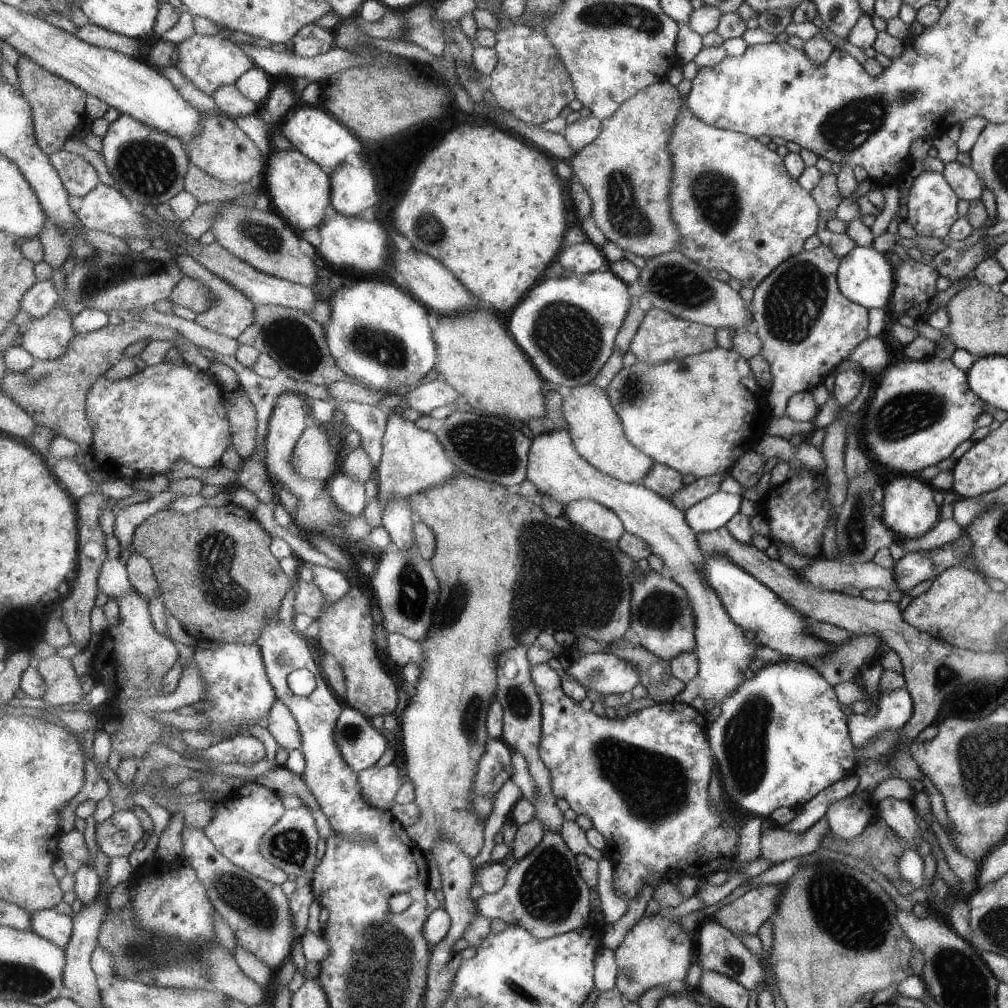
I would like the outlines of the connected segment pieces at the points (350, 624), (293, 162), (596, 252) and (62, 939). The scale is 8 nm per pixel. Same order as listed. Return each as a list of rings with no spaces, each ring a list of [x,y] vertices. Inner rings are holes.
[[[352,586],[339,602],[323,614],[319,622],[318,642],[325,653],[332,654],[343,665],[347,681],[347,703],[372,720],[395,712],[399,692],[393,678],[387,674],[375,644],[375,622],[371,614],[369,596]]]
[[[275,148],[264,170],[267,171],[265,182],[272,209],[279,212],[297,233],[305,228],[320,230],[324,220],[335,214],[330,173],[304,152]]]
[[[589,240],[574,245],[566,244],[557,261],[569,274],[587,274],[608,267],[608,262],[600,246]]]
[[[41,909],[32,914],[31,930],[50,940],[58,947],[66,948],[74,929],[74,917],[55,909]]]

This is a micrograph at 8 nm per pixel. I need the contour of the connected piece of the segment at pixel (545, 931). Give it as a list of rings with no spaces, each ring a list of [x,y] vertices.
[[[547,831],[541,844],[511,867],[507,882],[499,892],[490,895],[484,894],[477,900],[478,914],[490,918],[490,920],[500,918],[507,925],[521,925],[539,939],[550,939],[561,933],[589,926],[592,891],[593,888],[589,888],[587,882],[583,880],[580,866],[577,866],[577,858],[565,839],[559,833]]]

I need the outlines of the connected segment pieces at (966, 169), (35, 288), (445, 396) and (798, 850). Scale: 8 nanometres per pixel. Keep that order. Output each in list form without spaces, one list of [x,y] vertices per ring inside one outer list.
[[[958,161],[944,163],[942,175],[947,177],[959,200],[971,202],[975,197],[980,198],[984,184],[970,166],[960,164]]]
[[[38,280],[24,296],[22,310],[29,316],[41,318],[51,314],[60,300],[60,292],[54,280]]]
[[[442,377],[404,394],[403,408],[411,407],[421,415],[431,414],[438,406],[449,406],[463,400],[462,394]]]
[[[825,815],[803,832],[786,831],[781,826],[767,828],[760,832],[758,858],[767,858],[774,865],[793,857],[808,855],[818,848],[827,830],[828,822]]]

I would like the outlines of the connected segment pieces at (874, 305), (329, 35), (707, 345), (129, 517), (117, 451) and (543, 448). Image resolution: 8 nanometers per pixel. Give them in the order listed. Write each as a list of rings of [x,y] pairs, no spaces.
[[[855,245],[840,259],[836,272],[836,283],[839,289],[850,301],[861,305],[866,309],[878,309],[887,304],[889,296],[892,296],[891,288],[895,286],[891,276],[891,266],[887,264],[885,256],[879,254],[871,245],[862,247]]]
[[[313,23],[304,26],[293,38],[293,51],[302,57],[316,57],[335,47],[336,36],[326,28]]]
[[[652,306],[646,312],[645,318],[632,340],[629,351],[643,363],[658,365],[662,362],[715,350],[718,347],[715,336],[717,336],[715,327],[694,323],[672,312]]]
[[[163,491],[142,503],[126,506],[117,512],[115,536],[119,540],[123,560],[127,562],[135,553],[134,536],[139,525],[152,514],[167,509],[178,496],[177,493]]]
[[[164,360],[118,381],[105,375],[97,379],[88,394],[88,417],[94,430],[91,454],[99,468],[111,477],[133,480],[139,474],[164,475],[179,458],[201,468],[221,466],[225,450],[231,445],[234,448],[225,390],[207,370],[192,369],[186,364],[177,366]]]
[[[567,427],[534,437],[530,448],[528,479],[538,486],[541,493],[563,505],[579,499],[604,504],[623,519],[627,532],[649,544],[651,552],[662,559],[666,574],[687,590],[692,607],[696,610],[696,651],[700,658],[700,671],[691,682],[686,683],[685,690],[675,700],[690,705],[695,696],[699,696],[705,702],[711,700],[721,704],[728,698],[728,694],[744,682],[742,672],[754,650],[761,644],[731,620],[721,597],[702,576],[705,552],[700,547],[698,534],[686,519],[686,511],[644,484],[624,483],[593,466],[577,452]]]

